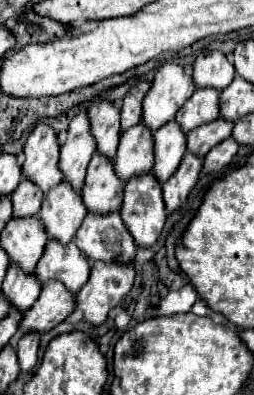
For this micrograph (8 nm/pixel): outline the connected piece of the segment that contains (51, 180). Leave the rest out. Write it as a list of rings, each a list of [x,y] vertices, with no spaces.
[[[39,121],[37,127],[29,133],[23,153],[23,175],[37,183],[43,193],[63,181],[63,173],[59,169],[59,141],[51,125]]]

